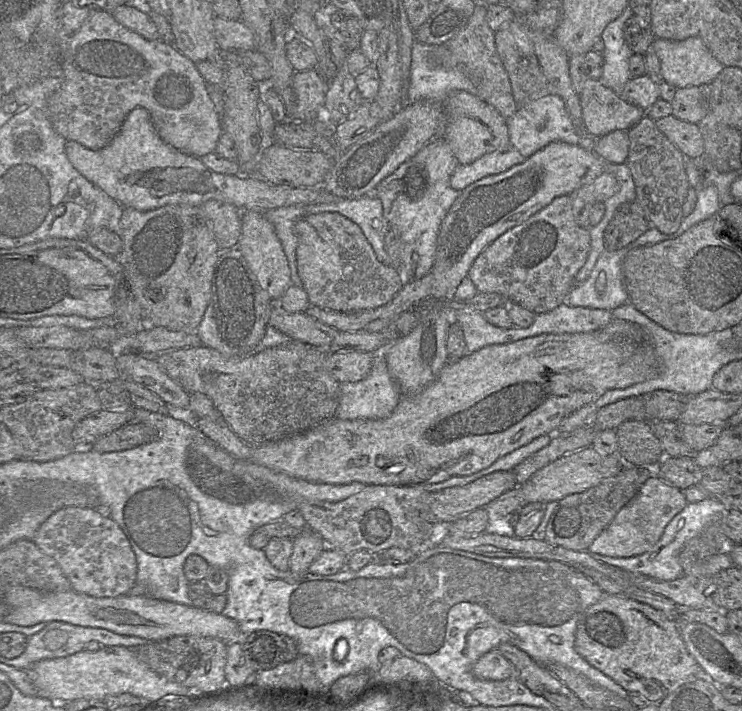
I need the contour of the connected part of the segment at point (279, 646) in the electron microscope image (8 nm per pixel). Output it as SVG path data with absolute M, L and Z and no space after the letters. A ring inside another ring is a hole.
M269 630L241 634L240 645L254 671L274 668L299 655L299 647L294 639Z

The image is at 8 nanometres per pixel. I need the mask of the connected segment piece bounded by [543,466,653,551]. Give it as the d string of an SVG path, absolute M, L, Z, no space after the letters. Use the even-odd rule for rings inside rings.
M625 466L619 474L603 480L597 486L557 501L557 507L547 523L543 540L548 544L568 550L588 551L593 541L610 525L617 513L652 475L652 469Z

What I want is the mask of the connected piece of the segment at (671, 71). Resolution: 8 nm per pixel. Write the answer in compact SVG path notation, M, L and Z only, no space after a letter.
M689 37L681 41L655 38L652 48L660 61L659 78L677 88L710 84L724 67L699 37Z

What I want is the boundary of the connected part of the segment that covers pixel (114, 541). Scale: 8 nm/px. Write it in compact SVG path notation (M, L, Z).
M95 508L58 509L31 541L57 562L75 592L96 598L117 597L128 594L136 583L137 561L128 538L114 520Z

